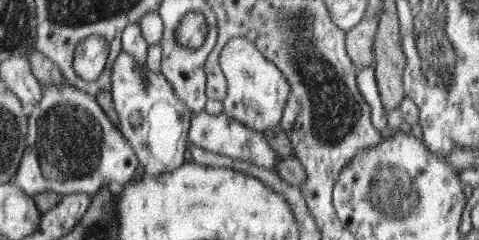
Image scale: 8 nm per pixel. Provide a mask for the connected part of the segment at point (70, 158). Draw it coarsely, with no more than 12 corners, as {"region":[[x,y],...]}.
{"region":[[44,85],[16,175],[93,196],[139,160],[94,96]]}

